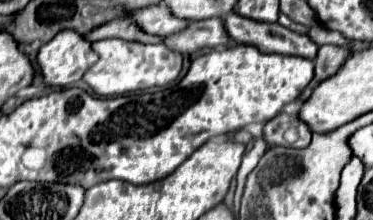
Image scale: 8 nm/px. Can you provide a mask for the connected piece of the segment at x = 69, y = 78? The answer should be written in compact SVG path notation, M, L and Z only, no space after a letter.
M61 31L39 49L37 61L45 77L45 85L67 87L77 83L85 71L97 63L93 43L75 31Z

